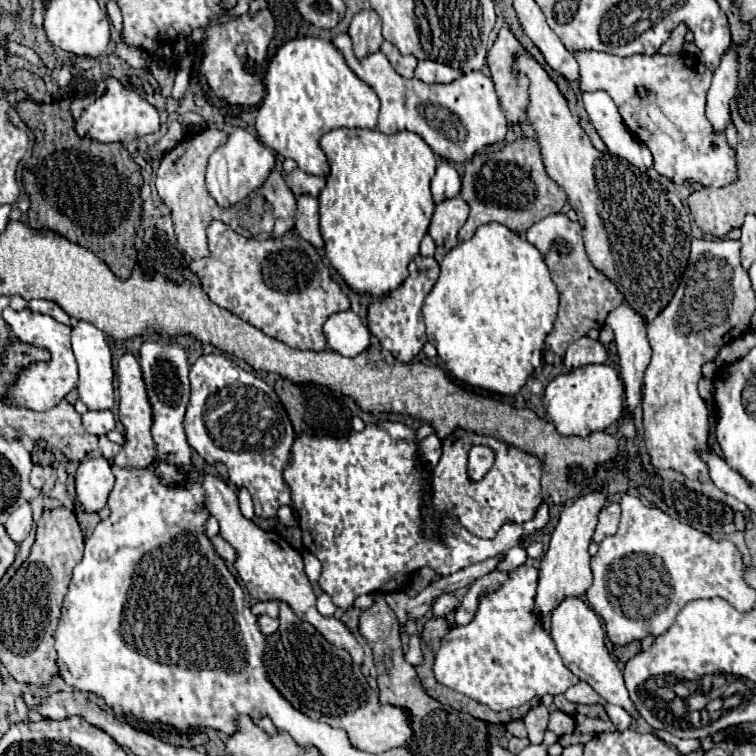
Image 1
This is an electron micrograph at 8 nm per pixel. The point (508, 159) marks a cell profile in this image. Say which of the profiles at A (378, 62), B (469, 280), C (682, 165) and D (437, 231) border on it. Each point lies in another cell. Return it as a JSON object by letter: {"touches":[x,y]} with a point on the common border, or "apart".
{"A":{"touches":[473,156]},"B":{"touches":[493,222]},"C":"apart","D":{"touches":[467,216]}}

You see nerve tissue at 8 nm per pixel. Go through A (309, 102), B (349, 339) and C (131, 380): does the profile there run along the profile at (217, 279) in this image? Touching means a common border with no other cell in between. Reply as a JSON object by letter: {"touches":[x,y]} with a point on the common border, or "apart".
{"A":"apart","B":{"touches":[324,323]},"C":"apart"}

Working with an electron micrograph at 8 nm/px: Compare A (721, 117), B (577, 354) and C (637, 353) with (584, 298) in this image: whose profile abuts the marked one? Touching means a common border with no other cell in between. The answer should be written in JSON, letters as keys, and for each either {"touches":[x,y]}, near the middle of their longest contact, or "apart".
{"A":"apart","B":{"touches":[571,344]},"C":{"touches":[611,311]}}

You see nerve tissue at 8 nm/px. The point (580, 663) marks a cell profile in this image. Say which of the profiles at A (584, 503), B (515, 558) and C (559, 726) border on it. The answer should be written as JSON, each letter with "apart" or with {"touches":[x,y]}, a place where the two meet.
{"A":{"touches":[563,600]},"B":"apart","C":"apart"}

